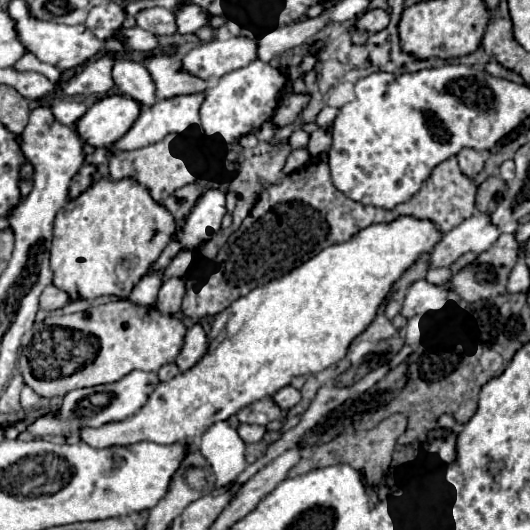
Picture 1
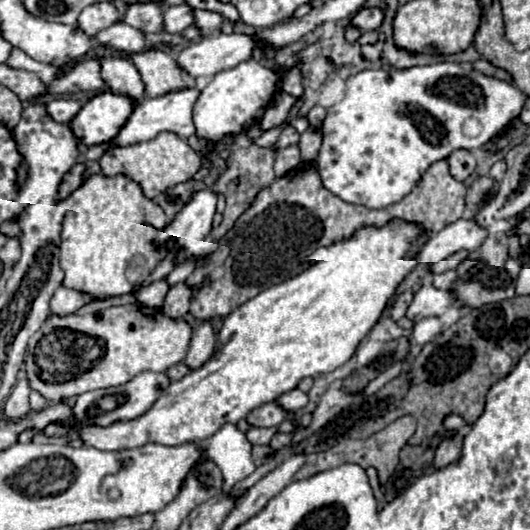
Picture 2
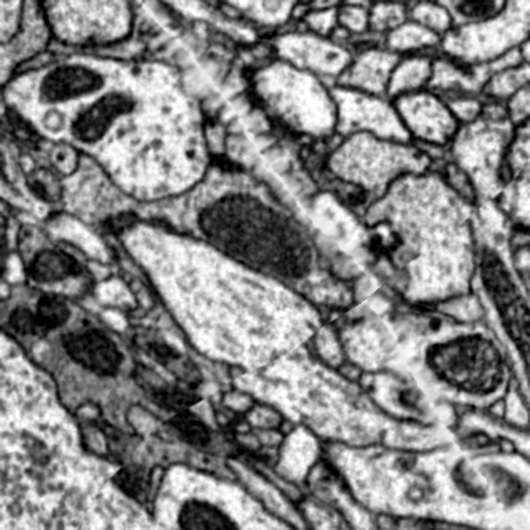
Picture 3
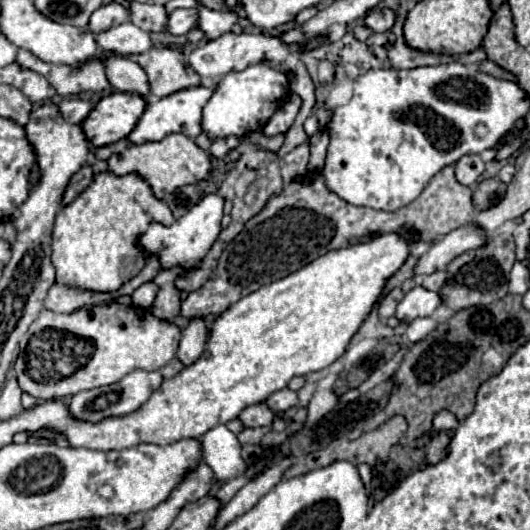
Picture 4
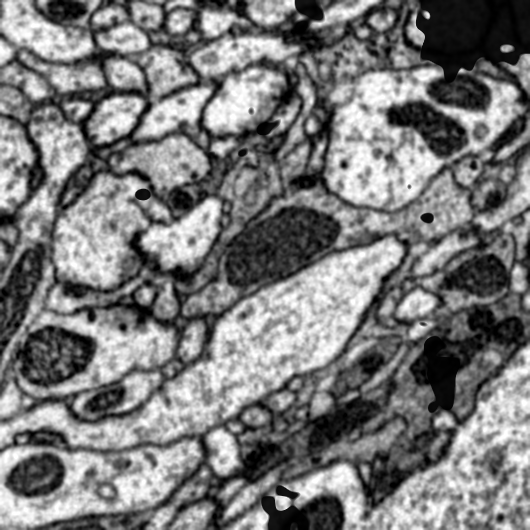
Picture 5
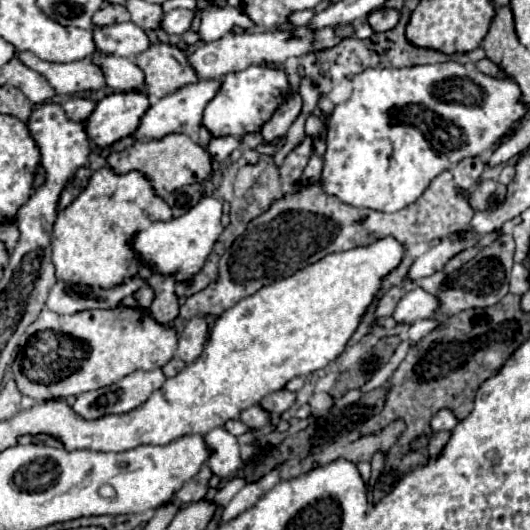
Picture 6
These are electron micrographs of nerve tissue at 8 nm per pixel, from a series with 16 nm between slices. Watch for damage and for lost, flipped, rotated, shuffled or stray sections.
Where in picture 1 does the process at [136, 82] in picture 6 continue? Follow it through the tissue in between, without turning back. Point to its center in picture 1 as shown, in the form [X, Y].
[130, 76]

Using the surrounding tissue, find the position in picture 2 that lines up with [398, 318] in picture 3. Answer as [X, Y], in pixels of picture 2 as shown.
[133, 308]

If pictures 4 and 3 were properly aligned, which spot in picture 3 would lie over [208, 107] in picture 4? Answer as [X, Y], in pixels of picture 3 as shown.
[330, 105]

